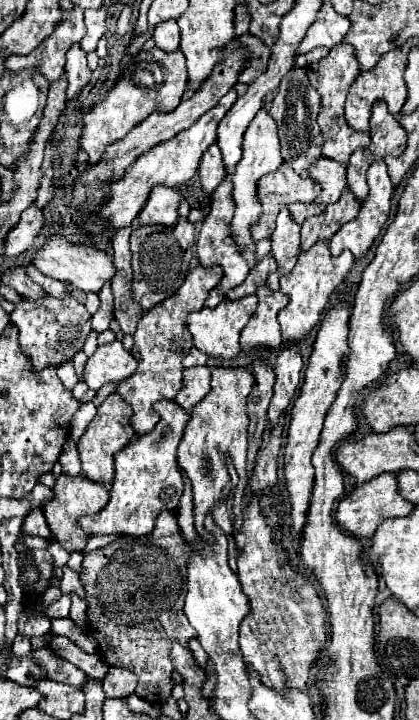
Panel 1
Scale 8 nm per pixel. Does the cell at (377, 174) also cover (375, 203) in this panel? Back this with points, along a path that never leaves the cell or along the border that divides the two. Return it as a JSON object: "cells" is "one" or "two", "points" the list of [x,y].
{"cells":"one","points":[[372,183]]}

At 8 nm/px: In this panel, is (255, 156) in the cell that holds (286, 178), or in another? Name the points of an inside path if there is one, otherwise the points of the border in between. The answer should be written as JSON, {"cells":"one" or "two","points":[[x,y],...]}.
{"cells":"two","points":[[263,210],[258,196],[259,182],[270,173],[275,173],[280,168],[280,165],[283,164]]}

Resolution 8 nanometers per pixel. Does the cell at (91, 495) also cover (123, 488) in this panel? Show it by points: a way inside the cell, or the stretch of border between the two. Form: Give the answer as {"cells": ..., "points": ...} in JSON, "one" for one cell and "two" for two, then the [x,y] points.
{"cells":"two","points":[[91,536],[81,528],[79,520],[85,516],[96,515],[96,513],[99,513],[108,505],[110,502],[110,487]]}

